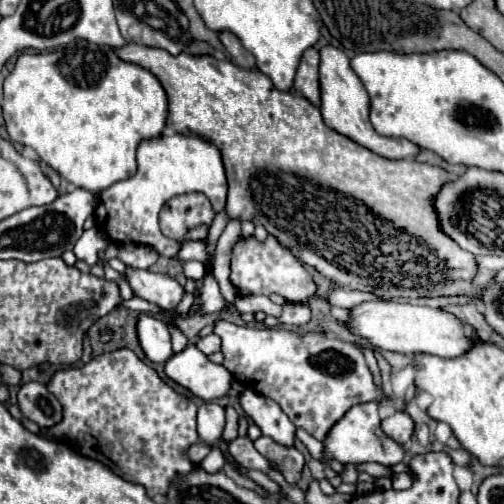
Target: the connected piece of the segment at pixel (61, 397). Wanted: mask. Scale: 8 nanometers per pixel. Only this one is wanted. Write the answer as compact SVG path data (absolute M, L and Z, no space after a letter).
M117 350L111 354L97 356L81 368L59 370L47 384L47 388L63 404L63 420L53 428L43 430L43 436L59 436L69 440L73 450L81 452L87 458L99 460L127 482L145 486L149 498L165 496L169 484L195 466L185 456L185 450L191 444L199 442L195 422L197 406L187 396L181 396L175 390L171 390L157 376L157 372L149 368L145 362L141 362L131 350Z

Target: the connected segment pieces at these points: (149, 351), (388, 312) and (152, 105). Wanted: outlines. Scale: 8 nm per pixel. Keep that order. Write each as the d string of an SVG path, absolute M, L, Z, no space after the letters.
M141 312L137 316L135 330L137 330L139 344L141 344L145 356L151 362L164 363L173 354L171 352L171 336L169 336L169 330L167 330L165 322L161 322L159 318L153 318L153 316Z
M361 302L351 308L351 318L345 326L355 336L365 338L373 348L389 352L429 352L435 356L453 358L471 348L465 326L453 314L429 306L413 306L407 302Z
M83 40L47 54L19 54L13 72L5 78L3 92L3 118L9 138L17 144L31 146L63 180L93 194L133 176L137 170L137 140L157 136L157 132L163 132L167 120L165 90L149 70L117 58L107 46Z

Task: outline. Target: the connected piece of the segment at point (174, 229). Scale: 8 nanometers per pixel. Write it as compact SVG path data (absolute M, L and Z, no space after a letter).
M191 192L191 194L173 196L171 200L165 202L159 214L159 226L165 236L179 240L199 224L209 226L213 218L215 212L211 208L209 198L205 194Z

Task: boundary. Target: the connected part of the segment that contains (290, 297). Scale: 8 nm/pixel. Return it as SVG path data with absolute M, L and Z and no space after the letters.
M269 236L263 244L255 238L243 242L239 240L233 250L231 260L231 282L237 286L241 296L247 294L281 294L287 302L301 302L305 304L309 296L315 294L315 282L311 280L309 272L303 268L303 264L287 250Z

